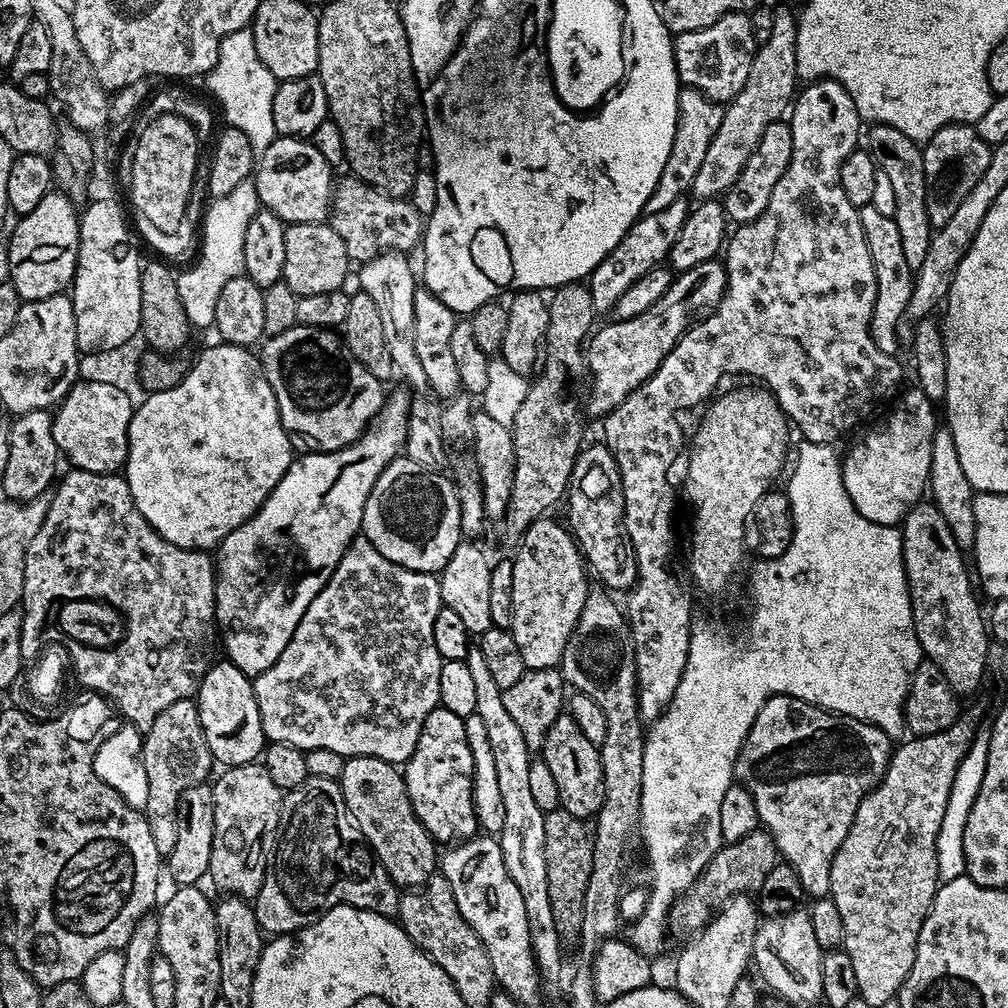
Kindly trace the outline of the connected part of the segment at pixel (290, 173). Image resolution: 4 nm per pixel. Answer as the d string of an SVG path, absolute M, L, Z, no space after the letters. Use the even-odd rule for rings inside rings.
M277 136L265 152L259 153L254 179L261 205L267 211L278 214L278 218L282 218L285 225L302 222L322 224L329 219L334 170L307 139L298 136Z

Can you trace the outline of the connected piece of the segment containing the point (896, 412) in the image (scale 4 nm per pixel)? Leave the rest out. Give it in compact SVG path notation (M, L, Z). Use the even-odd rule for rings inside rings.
M913 390L908 392L888 412L885 420L880 420L848 453L843 453L840 473L846 486L850 502L862 514L875 524L899 525L909 508L921 503L928 482L928 463L932 457L932 439L938 427L933 401L925 392Z

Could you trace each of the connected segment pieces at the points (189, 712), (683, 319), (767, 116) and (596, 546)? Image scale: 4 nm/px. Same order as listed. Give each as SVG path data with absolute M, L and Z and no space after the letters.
M195 699L174 702L174 706L166 706L166 710L162 710L162 714L158 714L158 718L154 718L152 725L143 733L143 738L144 765L150 795L146 797L146 806L142 811L148 820L150 834L154 834L154 846L160 851L161 857L167 858L170 850L174 850L174 841L178 838L176 829L178 798L182 790L195 784L203 784L213 775L214 761L210 754L210 746L206 746Z
M719 259L702 262L694 270L679 273L673 279L670 290L650 306L650 310L638 314L638 318L612 320L605 328L597 327L586 344L587 365L592 380L592 397L586 400L587 411L603 418L638 386L642 386L656 373L658 366L674 350L685 332L693 324L705 320L718 306L726 290L726 270Z
M777 7L774 11L774 26L770 29L770 38L759 45L756 49L756 57L750 66L750 78L746 78L746 86L738 90L733 100L727 101L722 122L710 142L710 150L706 150L706 158L702 158L702 166L698 166L698 174L694 174L691 195L696 195L697 201L715 200L723 197L728 189L734 186L738 174L742 174L742 166L746 166L746 158L754 154L754 146L758 146L758 138L766 134L766 126L781 119L789 111L794 97L798 92L798 77L796 75L796 26L798 23L797 13L788 8Z
M588 444L577 454L566 491L567 502L566 524L580 545L587 567L594 573L595 579L597 576L605 584L601 584L605 589L613 593L627 593L636 580L638 566L624 521L622 478L618 474L618 462L614 462L614 454L607 444Z

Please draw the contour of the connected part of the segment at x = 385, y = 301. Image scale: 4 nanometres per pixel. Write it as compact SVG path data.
M383 252L373 260L363 261L360 268L359 291L370 294L371 300L378 306L382 317L382 334L386 334L386 346L390 349L390 358L394 362L398 376L401 376L412 388L427 389L426 370L418 360L418 350L414 350L414 294L418 287L418 276L412 273L408 265L409 257L398 252Z

